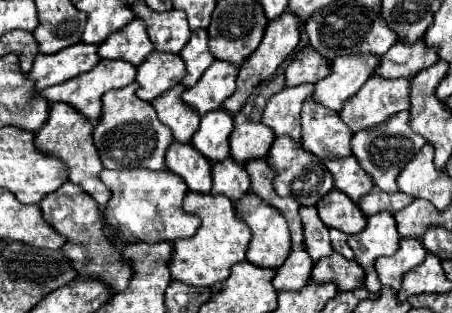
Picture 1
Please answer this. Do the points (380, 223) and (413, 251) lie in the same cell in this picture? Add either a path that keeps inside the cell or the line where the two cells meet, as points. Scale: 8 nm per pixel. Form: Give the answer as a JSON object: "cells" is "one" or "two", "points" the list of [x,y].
{"cells":"two","points":[[383,288],[376,275],[375,262],[380,257],[395,254],[399,249],[400,239]]}

